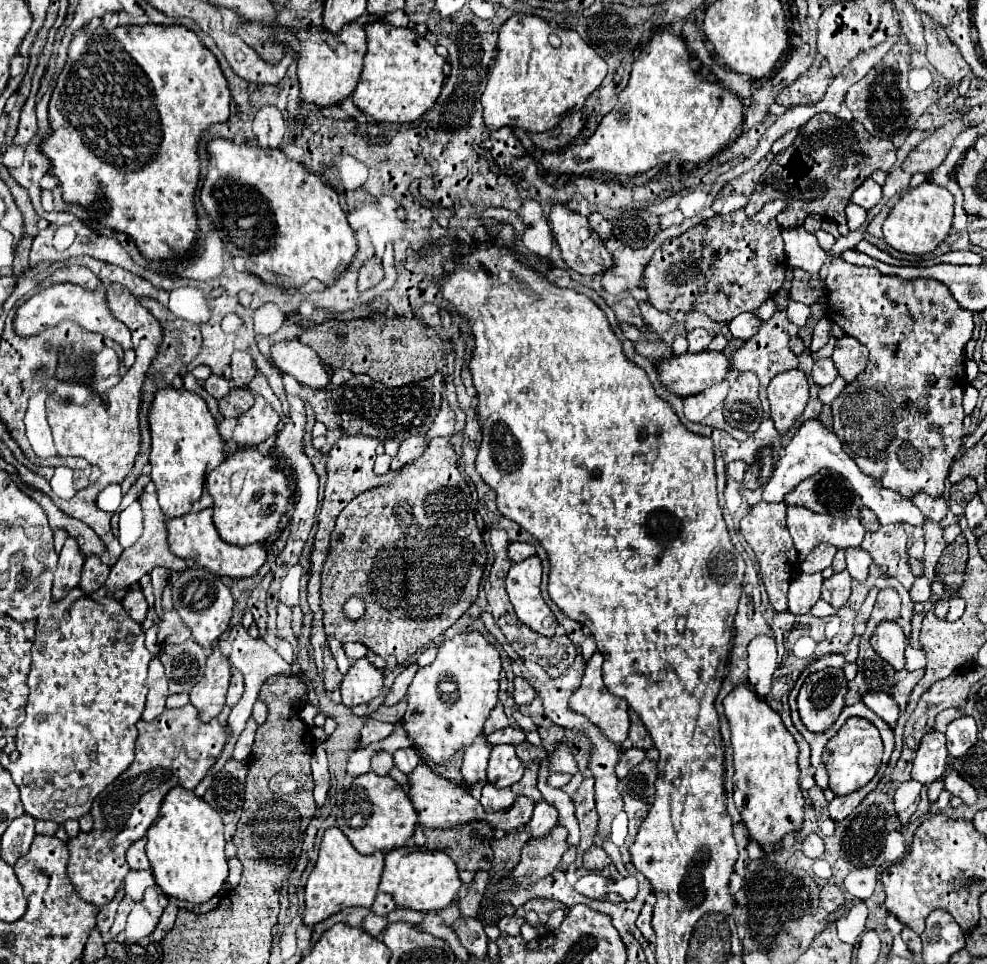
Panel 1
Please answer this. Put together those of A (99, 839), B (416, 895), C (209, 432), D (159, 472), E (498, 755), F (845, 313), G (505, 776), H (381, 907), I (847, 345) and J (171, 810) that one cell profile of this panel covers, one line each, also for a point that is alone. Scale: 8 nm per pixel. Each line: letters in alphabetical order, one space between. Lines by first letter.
A
B
C D
E G
F
H
I
J

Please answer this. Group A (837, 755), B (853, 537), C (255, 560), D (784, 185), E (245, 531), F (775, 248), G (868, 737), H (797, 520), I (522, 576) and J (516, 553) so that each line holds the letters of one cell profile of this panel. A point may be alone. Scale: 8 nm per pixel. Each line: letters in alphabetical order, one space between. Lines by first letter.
A G
B H
C
D
E
F
I
J

